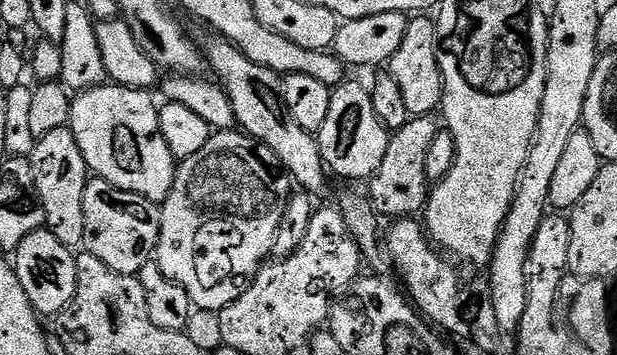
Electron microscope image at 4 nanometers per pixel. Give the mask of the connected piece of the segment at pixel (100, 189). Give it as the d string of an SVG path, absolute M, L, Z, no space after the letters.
M99 178L89 179L82 198L86 210L86 234L83 247L98 262L106 262L118 274L136 276L153 259L160 241L160 208L133 192L118 190L110 182Z

